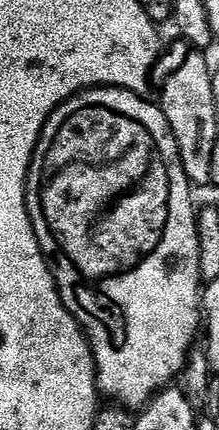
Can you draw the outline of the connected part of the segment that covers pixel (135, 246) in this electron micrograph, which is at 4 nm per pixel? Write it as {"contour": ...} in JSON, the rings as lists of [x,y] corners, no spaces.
{"contour":[[[98,86],[86,88],[75,96],[64,100],[41,127],[41,136],[33,151],[33,161],[29,163],[29,177],[25,179],[25,205],[35,230],[41,252],[49,263],[57,292],[61,295],[63,306],[81,325],[81,331],[93,353],[97,390],[102,397],[126,404],[129,408],[140,409],[152,399],[165,385],[176,381],[185,371],[186,356],[194,345],[193,339],[199,336],[199,289],[203,281],[197,266],[199,258],[199,238],[197,237],[197,218],[193,208],[193,196],[189,193],[191,183],[184,174],[179,150],[173,137],[171,126],[164,116],[160,103],[144,100],[144,95],[129,92],[125,88],[106,88]]]}

